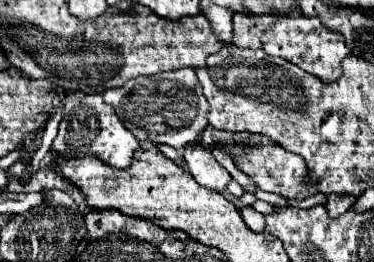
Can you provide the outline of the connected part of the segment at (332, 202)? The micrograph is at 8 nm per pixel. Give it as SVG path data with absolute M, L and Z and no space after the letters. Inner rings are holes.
M330 193L330 195L326 195L326 213L330 215L330 217L340 217L342 213L346 213L350 207L352 207L352 203L356 201L356 197L350 197L350 195L336 195L336 193Z

